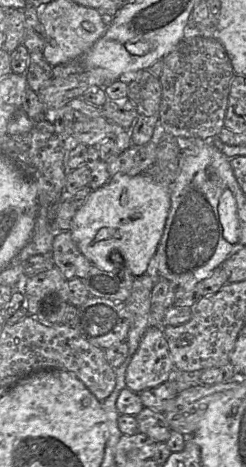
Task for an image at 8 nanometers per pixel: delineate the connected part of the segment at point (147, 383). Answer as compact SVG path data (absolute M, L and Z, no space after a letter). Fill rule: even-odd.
M148 326L125 372L126 387L135 393L169 379L173 369L164 327Z

